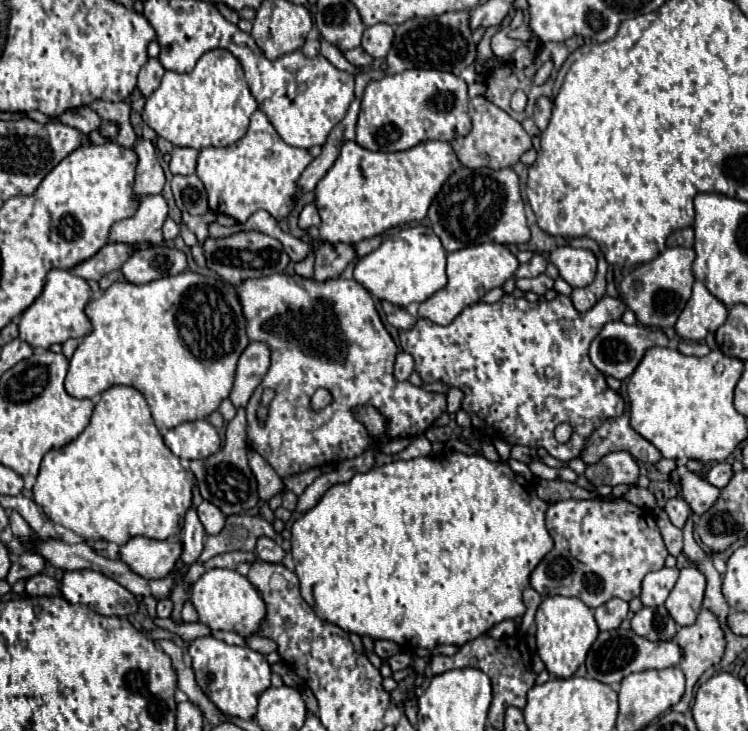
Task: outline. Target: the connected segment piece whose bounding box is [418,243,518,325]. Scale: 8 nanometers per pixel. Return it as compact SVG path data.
M484 243L478 247L466 247L466 249L448 253L446 255L448 283L444 289L436 291L432 297L428 297L424 303L418 305L418 317L438 325L448 325L460 313L460 309L464 309L466 305L478 303L486 291L494 287L502 287L504 281L514 275L516 267L518 267L516 257L508 251L508 247L500 243Z

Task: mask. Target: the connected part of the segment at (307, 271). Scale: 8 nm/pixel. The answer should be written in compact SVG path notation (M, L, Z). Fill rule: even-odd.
M310 251L302 261L296 263L296 273L300 273L302 277L312 277L314 273L314 251Z

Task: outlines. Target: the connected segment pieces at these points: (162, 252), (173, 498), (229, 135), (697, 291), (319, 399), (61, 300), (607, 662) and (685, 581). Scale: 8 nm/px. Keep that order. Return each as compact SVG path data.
M164 245L140 249L122 265L126 281L134 285L142 285L166 275L178 275L182 271L186 271L186 255Z
M114 385L100 395L88 427L74 441L44 455L32 493L34 501L54 523L72 529L86 541L104 539L124 545L130 537L138 535L150 539L176 537L180 533L184 513L192 505L195 483L194 475L186 473L186 469L180 465L180 459L166 447L152 421L146 399L134 387Z
M226 49L204 53L190 73L166 71L162 85L146 99L142 119L176 147L228 147L244 137L250 115L258 109L238 59Z
M700 281L692 287L692 297L686 303L678 323L676 333L688 341L702 341L708 333L714 333L728 317L728 307L718 301Z
M318 389L318 391L312 395L312 399L310 399L310 407L312 407L312 411L320 411L320 409L324 409L324 405L328 405L328 399L332 399L330 393L324 391L324 389Z
M50 269L46 283L36 301L22 311L18 319L18 337L32 347L48 349L52 343L64 343L70 337L84 337L88 333L88 317L84 317L84 305L90 301L90 287L82 277L64 269Z
M614 629L614 631L604 631L596 637L586 657L586 671L588 677L616 687L630 673L640 673L648 669L666 669L678 663L680 663L680 649L676 649L674 641L652 643L644 637L634 635L632 629Z
M696 567L680 569L680 577L666 599L666 609L676 625L692 625L692 621L696 621L696 613L702 607L704 587L706 577Z

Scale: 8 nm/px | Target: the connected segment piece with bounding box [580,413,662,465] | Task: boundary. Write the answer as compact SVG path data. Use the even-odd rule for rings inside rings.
M624 413L620 419L606 421L598 431L594 431L592 437L586 441L586 449L580 455L580 459L592 465L598 463L606 453L620 451L620 449L632 453L636 461L650 463L650 465L662 459L662 453L630 427L628 413Z

